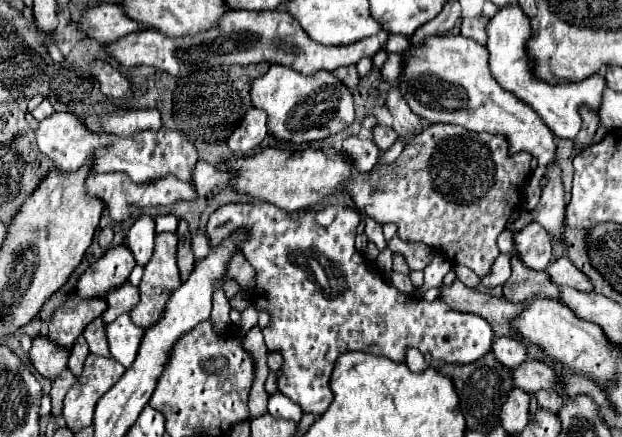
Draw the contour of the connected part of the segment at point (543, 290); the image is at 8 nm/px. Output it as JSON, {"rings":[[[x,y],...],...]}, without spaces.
{"rings":[[[516,254],[510,256],[510,266],[512,266],[512,274],[502,286],[506,300],[524,302],[536,296],[554,298],[554,294],[558,294],[558,286],[554,286],[550,278],[546,278],[546,272],[526,270],[526,266],[522,266],[522,260]]]}

